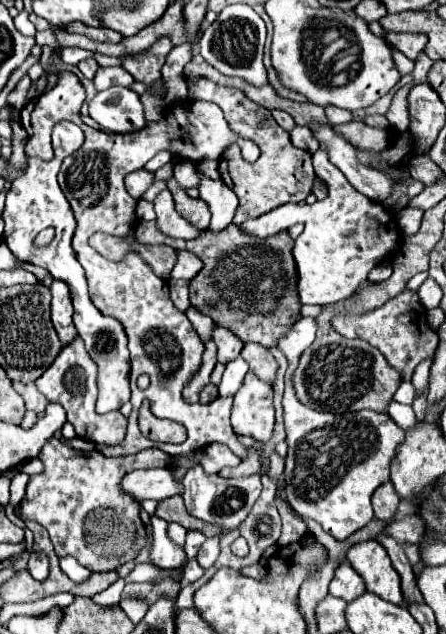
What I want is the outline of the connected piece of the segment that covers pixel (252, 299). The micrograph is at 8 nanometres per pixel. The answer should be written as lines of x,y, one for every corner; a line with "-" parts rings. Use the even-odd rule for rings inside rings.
149,221
137,225
137,239
147,245
165,243
175,249
195,253
203,261
203,269
195,275
195,279
191,279
191,305
205,311
217,325
231,329
245,343
255,341
263,347
273,347
279,337
285,337
287,331
299,321
303,305
297,293
299,273
293,259
295,241
287,231
261,239
231,223
223,231
205,229
195,241
183,241
163,235
155,227
155,221

